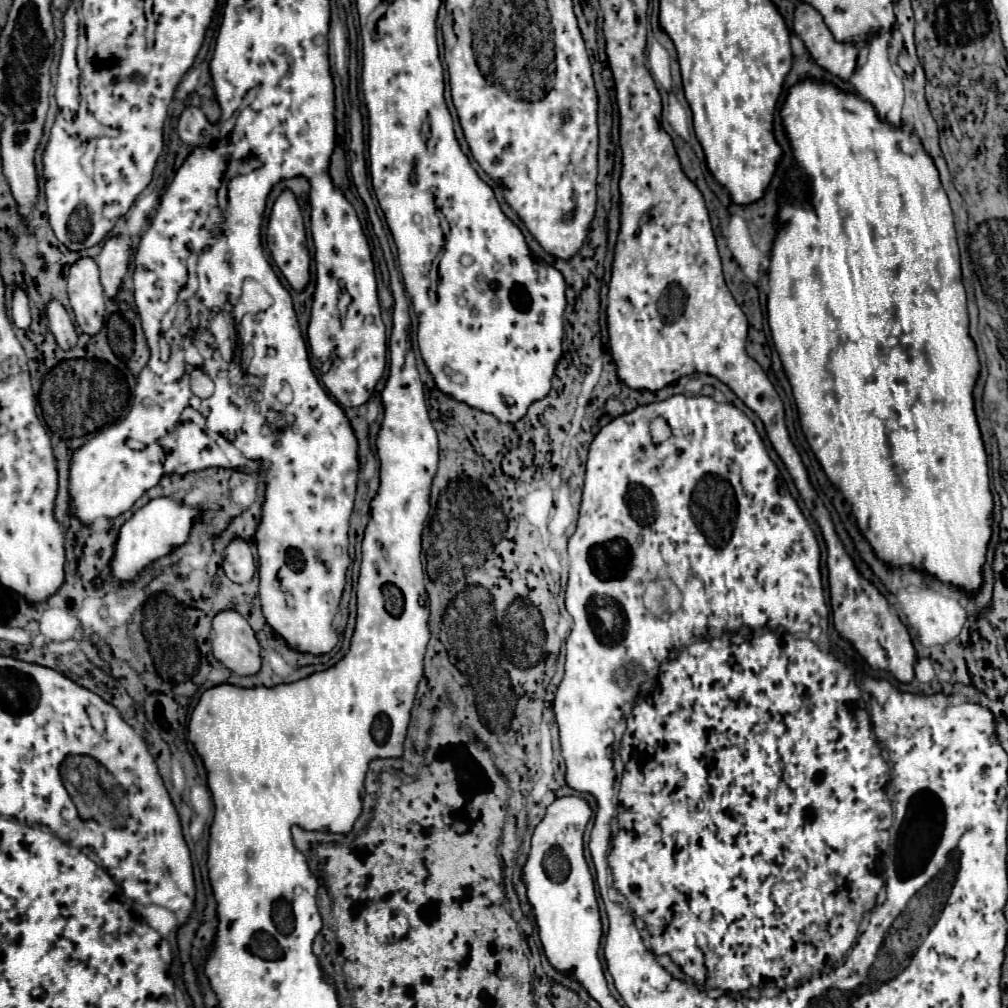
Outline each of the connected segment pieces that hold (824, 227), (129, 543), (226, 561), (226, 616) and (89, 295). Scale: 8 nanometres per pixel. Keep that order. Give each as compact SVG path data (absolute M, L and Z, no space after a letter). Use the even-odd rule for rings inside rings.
M810 79L804 83L796 83L782 107L782 119L794 159L802 169L806 169L812 179L814 201L810 201L808 205L792 205L794 209L778 213L778 221L782 223L782 227L770 255L768 323L774 347L792 385L802 431L826 477L850 503L860 533L868 539L874 555L880 561L888 563L890 569L910 565L914 569L926 571L942 583L958 587L974 597L984 583L982 567L986 561L988 543L992 539L994 497L990 491L988 459L974 413L972 391L980 373L980 361L976 355L976 345L968 333L966 293L962 285L954 215L940 185L934 161L926 155L920 139L912 131L908 131L906 127L892 129L860 95L842 93L830 83L816 83Z
M170 497L152 499L148 505L138 509L120 529L120 537L116 543L116 553L110 561L110 571L122 585L130 583L148 563L152 563L158 557L164 557L170 553L172 547L182 545L188 541L190 527L194 523L194 517L198 517L200 511L196 507L188 507L182 501L174 501Z
M236 537L224 549L222 569L224 569L226 577L232 579L234 583L246 583L252 579L252 575L256 573L256 565L254 565L252 549L244 539Z
M226 609L214 615L212 651L232 673L252 675L260 669L260 645L256 633L238 611Z
M80 257L68 273L68 297L76 323L84 333L96 335L106 321L106 295L92 257Z

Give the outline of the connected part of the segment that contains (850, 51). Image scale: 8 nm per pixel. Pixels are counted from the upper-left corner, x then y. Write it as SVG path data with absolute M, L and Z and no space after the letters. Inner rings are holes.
M798 3L796 11L794 11L794 33L804 41L810 57L828 73L840 77L842 81L848 81L850 75L856 69L856 57L858 57L858 49L852 43L838 43L834 39L834 35L830 33L830 29L826 27L826 23L822 21L822 15L808 3Z

